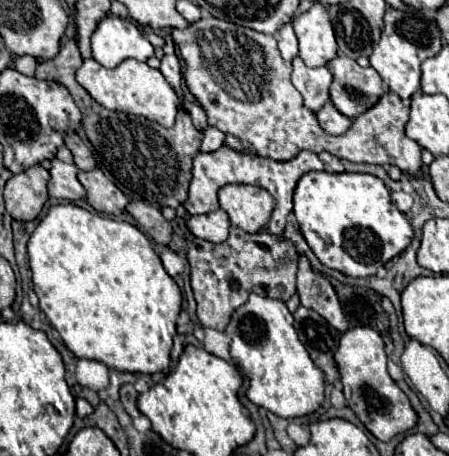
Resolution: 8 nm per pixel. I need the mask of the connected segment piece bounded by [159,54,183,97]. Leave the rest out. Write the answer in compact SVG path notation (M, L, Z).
M176 54L165 55L161 59L160 71L164 75L165 79L175 87L177 95L181 97L181 81L183 81L183 75L181 71L181 60Z

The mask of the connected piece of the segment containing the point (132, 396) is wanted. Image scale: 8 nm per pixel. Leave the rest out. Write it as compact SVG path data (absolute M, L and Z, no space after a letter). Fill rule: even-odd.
M123 385L123 387L121 387L121 403L123 403L125 411L127 411L133 419L141 415L139 409L137 409L137 395L139 395L139 393L135 391L133 385Z

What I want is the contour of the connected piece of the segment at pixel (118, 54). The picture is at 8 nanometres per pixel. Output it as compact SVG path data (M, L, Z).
M107 17L91 35L91 51L93 59L103 67L117 67L129 57L147 61L153 55L153 45L141 35L137 23Z

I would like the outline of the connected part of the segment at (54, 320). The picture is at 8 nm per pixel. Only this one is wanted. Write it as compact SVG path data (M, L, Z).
M75 204L53 205L31 233L27 255L39 309L71 353L127 373L153 375L169 369L175 325L181 311L181 291L163 269L149 239L135 225Z

